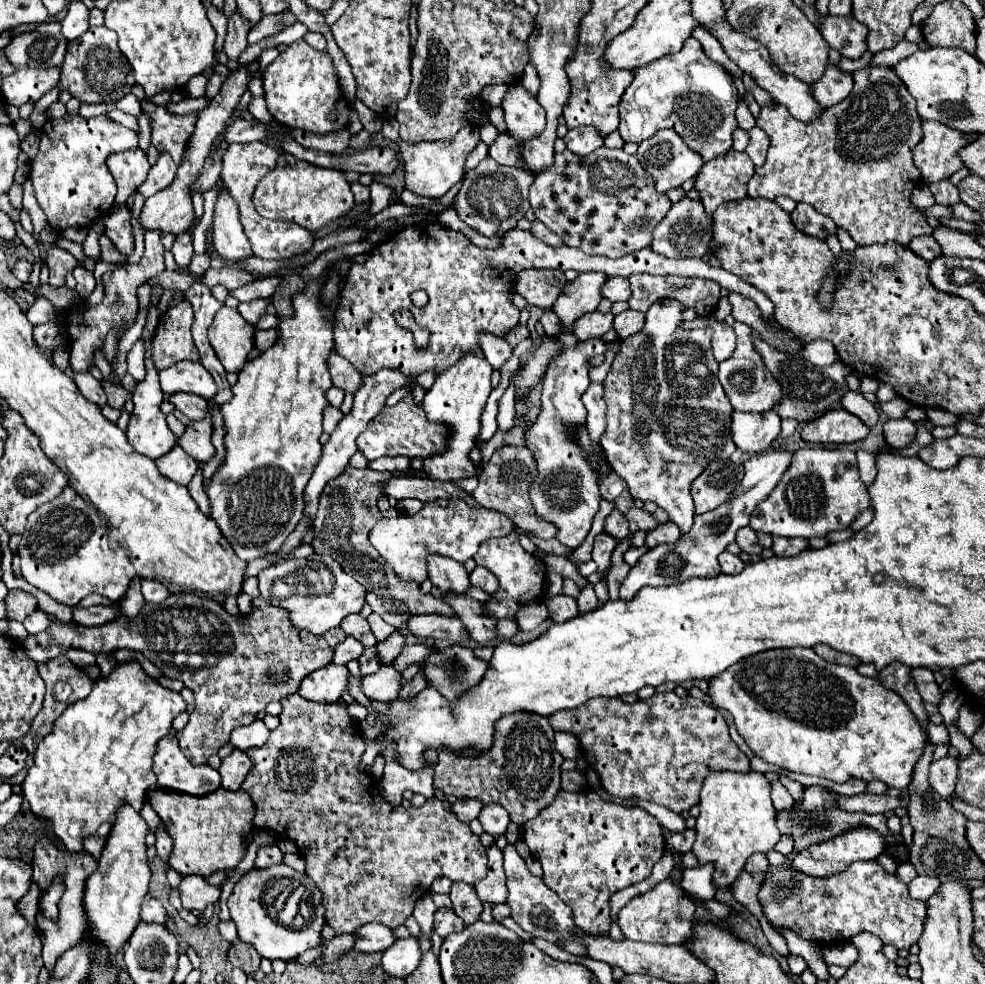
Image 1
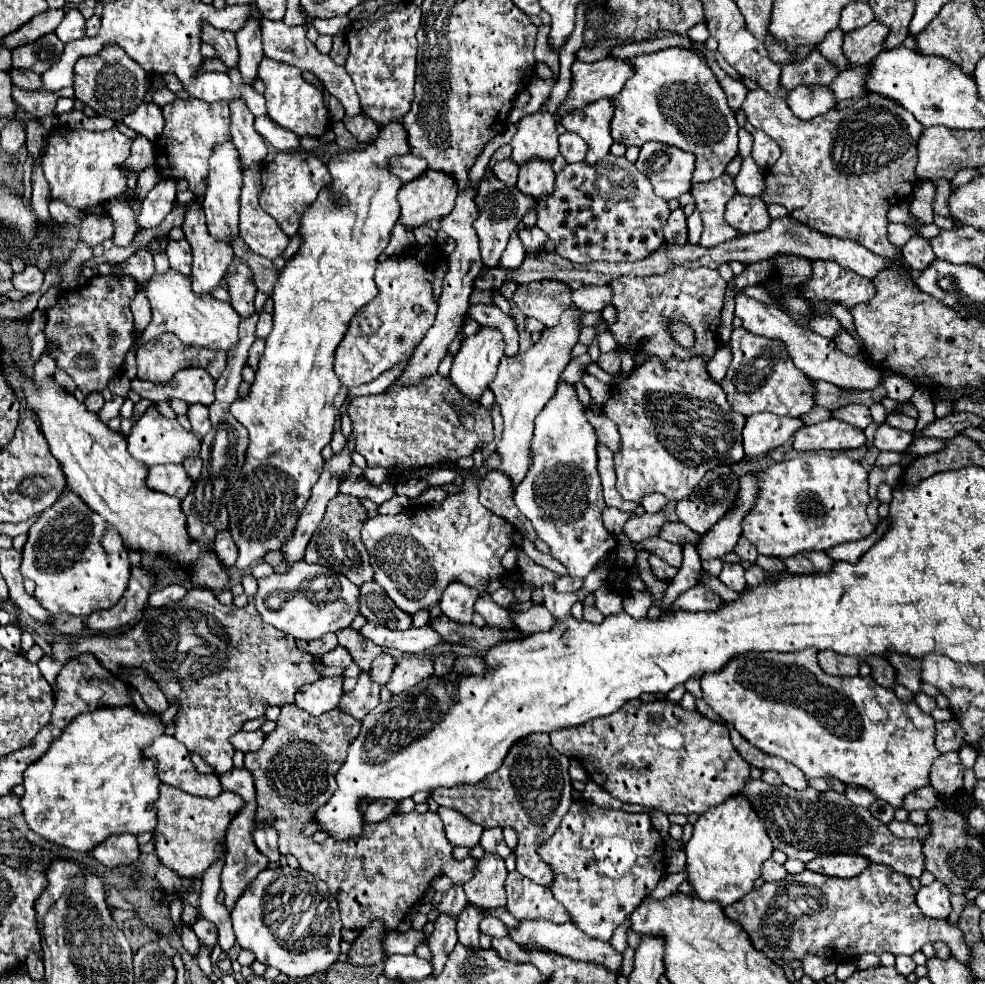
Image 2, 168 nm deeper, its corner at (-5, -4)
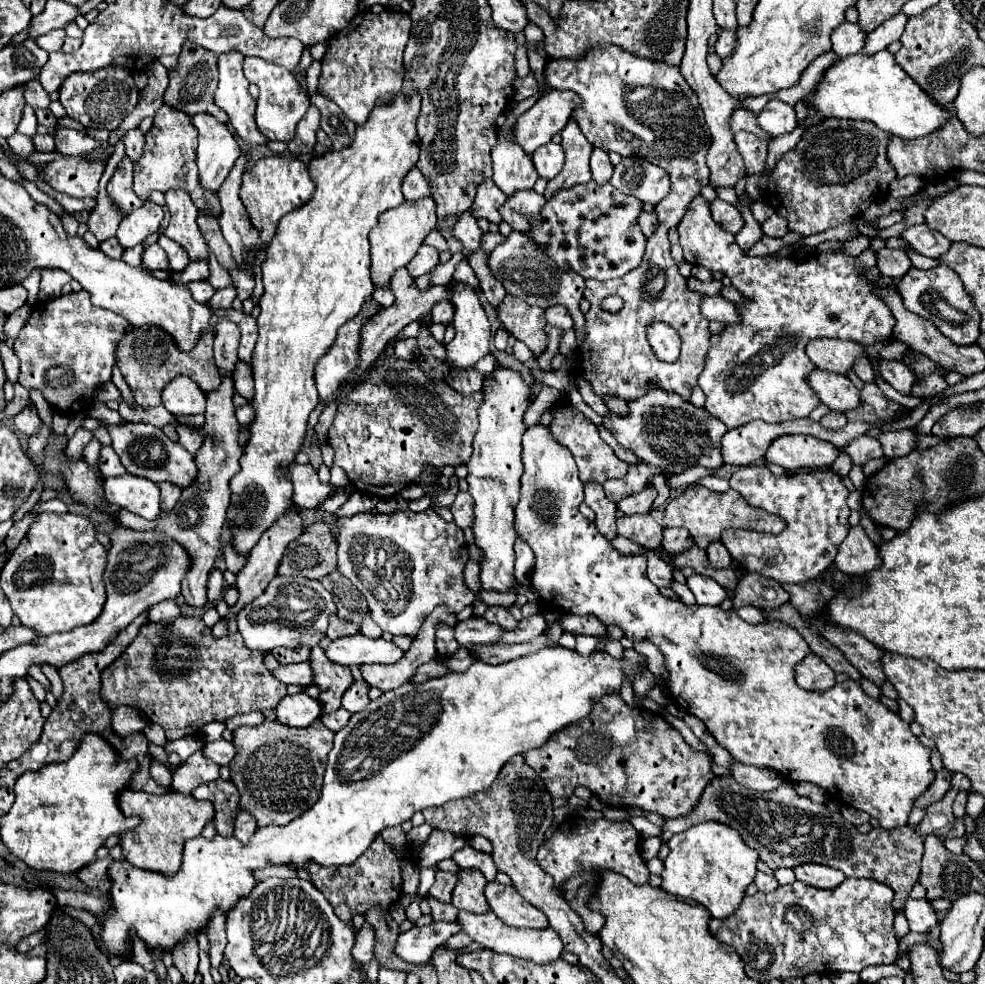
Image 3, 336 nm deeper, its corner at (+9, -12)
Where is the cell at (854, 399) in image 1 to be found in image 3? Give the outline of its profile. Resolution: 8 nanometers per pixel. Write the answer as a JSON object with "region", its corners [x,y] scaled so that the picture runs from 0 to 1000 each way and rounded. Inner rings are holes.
{"region":[[[842,419],[840,423],[836,423],[831,427],[831,431],[842,435],[842,437],[850,437],[850,435],[856,435],[860,431],[860,423],[854,421],[854,419]]]}

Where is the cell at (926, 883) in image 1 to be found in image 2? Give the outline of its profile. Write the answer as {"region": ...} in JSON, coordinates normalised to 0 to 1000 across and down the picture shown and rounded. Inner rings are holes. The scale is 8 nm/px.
{"region":[[[949,894],[943,900],[935,900],[935,904],[931,907],[931,921],[935,923],[935,927],[939,931],[945,933],[963,933],[965,929],[965,917],[963,917],[965,907],[961,904],[959,898],[955,898],[953,894]]]}

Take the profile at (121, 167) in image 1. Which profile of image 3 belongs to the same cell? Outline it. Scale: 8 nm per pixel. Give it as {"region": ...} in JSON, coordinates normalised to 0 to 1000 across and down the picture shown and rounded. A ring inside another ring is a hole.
{"region":[[[135,130],[131,132],[127,138],[125,138],[125,146],[127,146],[127,157],[137,165],[143,154],[145,154],[145,146],[147,146],[147,136],[141,132],[141,130]]]}

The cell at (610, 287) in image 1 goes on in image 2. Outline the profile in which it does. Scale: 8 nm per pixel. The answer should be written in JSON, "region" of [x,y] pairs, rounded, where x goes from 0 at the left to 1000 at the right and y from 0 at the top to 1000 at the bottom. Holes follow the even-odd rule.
{"region":[[[590,291],[582,297],[582,309],[594,317],[612,315],[616,309],[620,309],[620,293],[614,291]]]}

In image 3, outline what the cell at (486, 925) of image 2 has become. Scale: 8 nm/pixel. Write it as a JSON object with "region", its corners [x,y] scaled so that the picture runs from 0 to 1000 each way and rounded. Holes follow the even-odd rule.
{"region":[[[464,947],[464,949],[456,951],[456,955],[454,955],[452,959],[454,959],[454,963],[456,963],[456,965],[470,965],[470,963],[474,963],[478,957],[480,957],[480,955],[476,955],[476,951],[472,951],[472,949]]]}

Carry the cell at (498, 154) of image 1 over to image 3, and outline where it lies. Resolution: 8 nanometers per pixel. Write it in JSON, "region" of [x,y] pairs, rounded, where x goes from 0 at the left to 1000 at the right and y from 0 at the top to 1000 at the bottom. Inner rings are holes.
{"region":[[[496,181],[490,187],[484,189],[484,199],[482,199],[482,207],[476,211],[480,222],[494,222],[496,226],[507,228],[509,220],[507,220],[507,209],[513,205],[513,197],[503,189],[503,185]]]}

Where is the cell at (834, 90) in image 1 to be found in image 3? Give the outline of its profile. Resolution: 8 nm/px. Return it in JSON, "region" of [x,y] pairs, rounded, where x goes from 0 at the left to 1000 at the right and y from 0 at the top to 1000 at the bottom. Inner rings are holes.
{"region":[[[785,100],[769,116],[769,126],[781,138],[793,138],[793,136],[805,134],[805,130],[809,128],[807,110],[797,106],[797,104],[793,104],[793,102],[789,102],[789,100]]]}

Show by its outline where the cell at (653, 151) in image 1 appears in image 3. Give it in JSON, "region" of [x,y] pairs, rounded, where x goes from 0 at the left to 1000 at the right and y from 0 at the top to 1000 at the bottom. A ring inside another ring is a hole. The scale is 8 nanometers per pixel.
{"region":[[[647,159],[632,161],[620,179],[620,187],[639,197],[647,199],[651,205],[669,207],[679,197],[679,177]]]}

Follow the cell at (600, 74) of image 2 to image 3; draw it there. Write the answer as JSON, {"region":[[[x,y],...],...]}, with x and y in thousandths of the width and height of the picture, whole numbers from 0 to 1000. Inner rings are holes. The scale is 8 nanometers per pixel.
{"region":[[[559,91],[555,98],[549,98],[541,110],[525,120],[523,130],[519,132],[521,144],[539,157],[547,148],[559,144],[561,136],[572,132],[586,106],[588,98],[582,93]]]}

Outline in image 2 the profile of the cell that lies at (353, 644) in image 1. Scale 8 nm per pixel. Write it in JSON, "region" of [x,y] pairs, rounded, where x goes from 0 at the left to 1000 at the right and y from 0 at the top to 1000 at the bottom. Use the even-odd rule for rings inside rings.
{"region":[[[342,657],[336,663],[332,663],[330,667],[326,667],[326,673],[330,677],[346,677],[346,679],[352,679],[358,671],[356,671],[356,665],[352,665],[352,661],[348,657]]]}

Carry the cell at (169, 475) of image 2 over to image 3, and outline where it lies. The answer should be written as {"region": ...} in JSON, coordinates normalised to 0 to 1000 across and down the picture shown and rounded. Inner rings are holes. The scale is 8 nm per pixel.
{"region":[[[135,482],[109,486],[105,500],[107,506],[123,518],[147,528],[157,528],[161,524],[161,494],[153,488],[145,488]]]}

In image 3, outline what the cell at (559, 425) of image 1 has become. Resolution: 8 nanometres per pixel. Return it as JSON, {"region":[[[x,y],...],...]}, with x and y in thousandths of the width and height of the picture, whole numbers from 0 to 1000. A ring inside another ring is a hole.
{"region":[[[543,431],[539,433],[533,443],[531,443],[531,484],[529,484],[529,506],[527,506],[527,512],[523,516],[523,537],[525,537],[525,545],[535,549],[539,559],[543,561],[543,575],[539,579],[539,596],[543,598],[543,602],[547,604],[547,610],[549,610],[549,616],[555,620],[565,620],[565,622],[574,622],[574,624],[600,624],[604,626],[610,634],[624,634],[632,640],[632,644],[637,648],[641,648],[643,652],[649,652],[649,650],[661,650],[673,665],[675,669],[675,681],[679,681],[679,695],[677,695],[677,705],[681,711],[685,711],[689,717],[693,717],[699,726],[706,726],[710,732],[716,734],[718,742],[722,744],[722,748],[730,754],[730,758],[734,758],[746,772],[750,772],[752,776],[762,776],[762,778],[773,778],[773,780],[783,780],[787,785],[791,785],[795,789],[795,793],[799,795],[823,795],[823,797],[829,797],[834,799],[846,813],[854,815],[854,817],[860,817],[860,819],[866,819],[870,823],[876,823],[880,825],[884,831],[888,831],[892,835],[892,839],[896,843],[907,843],[907,841],[915,841],[921,837],[923,833],[923,827],[927,823],[927,817],[929,813],[943,801],[943,797],[947,795],[949,791],[949,785],[945,780],[945,774],[943,774],[943,760],[939,760],[931,748],[925,746],[923,742],[923,736],[917,734],[913,730],[913,726],[905,724],[903,720],[898,720],[892,711],[888,709],[882,709],[874,697],[868,693],[868,691],[860,691],[858,695],[852,695],[852,697],[846,697],[838,703],[823,703],[823,701],[815,701],[807,695],[807,689],[805,689],[805,679],[809,673],[813,673],[823,661],[819,657],[819,652],[799,634],[795,632],[789,632],[789,630],[777,630],[769,636],[762,636],[758,632],[754,632],[746,622],[742,620],[732,620],[730,616],[695,616],[691,614],[689,610],[681,610],[681,608],[675,608],[667,596],[663,596],[657,587],[655,587],[655,577],[657,577],[657,569],[655,569],[655,563],[639,563],[639,565],[632,565],[628,563],[618,549],[614,549],[614,545],[610,545],[610,541],[606,541],[604,533],[600,528],[596,528],[590,520],[588,520],[588,512],[592,510],[592,492],[586,484],[586,472],[580,463],[580,459],[576,455],[572,455],[570,451],[565,451],[561,447],[561,443],[557,443],[557,435],[555,433],[549,433],[549,431]]]}

